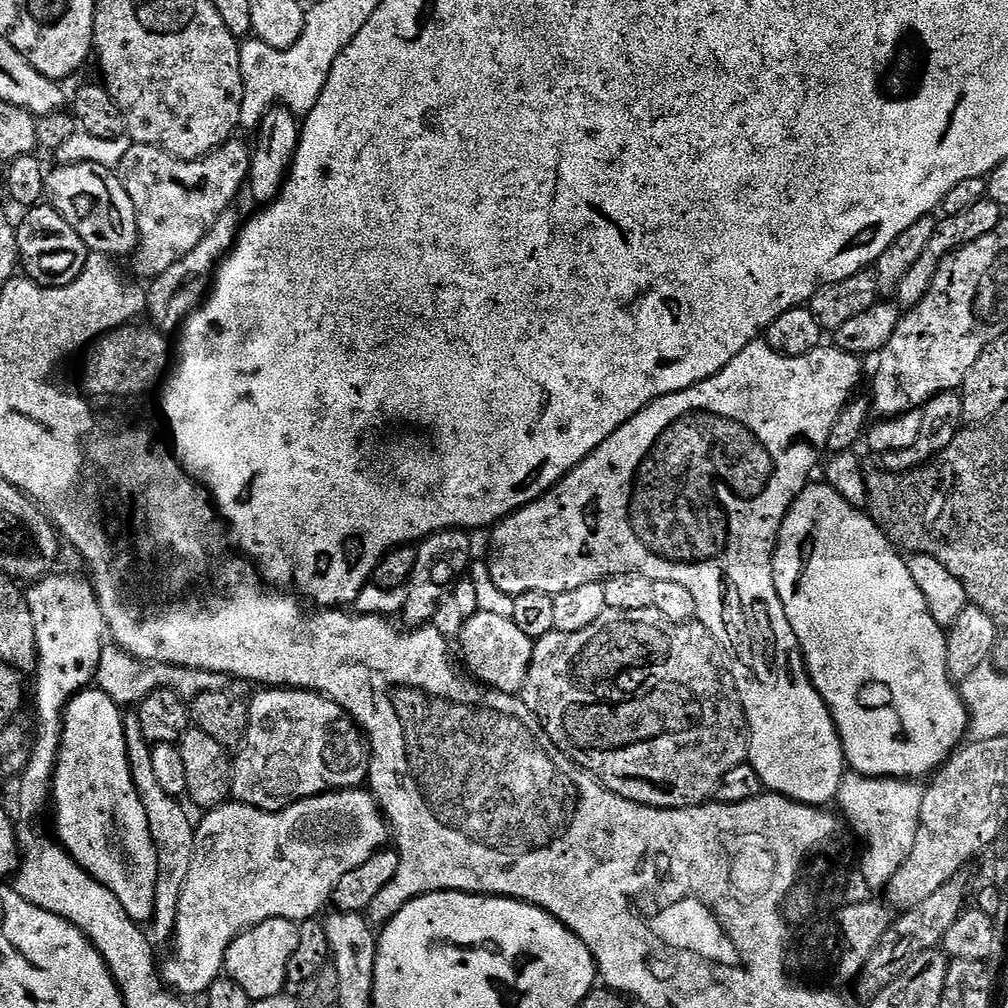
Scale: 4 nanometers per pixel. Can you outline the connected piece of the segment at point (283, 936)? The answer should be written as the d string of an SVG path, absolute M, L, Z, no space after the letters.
M274 918L247 928L232 940L226 950L222 968L226 975L254 1000L281 995L288 984L288 963L298 946L300 928L297 921Z

